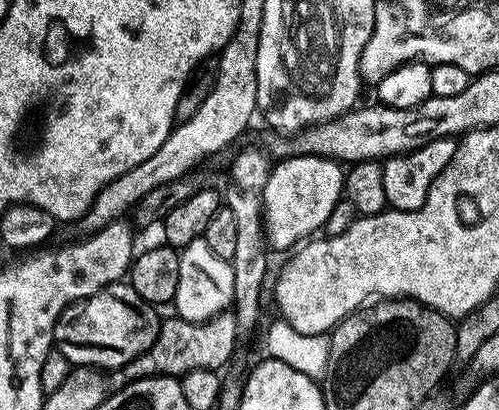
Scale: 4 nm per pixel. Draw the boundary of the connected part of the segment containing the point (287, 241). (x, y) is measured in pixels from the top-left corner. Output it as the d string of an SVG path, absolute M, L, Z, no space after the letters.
M297 152L294 158L285 158L278 166L276 163L261 193L266 243L272 249L274 246L277 250L292 251L298 244L312 239L327 224L331 208L342 201L344 188L345 170L342 163L334 159L312 152Z

